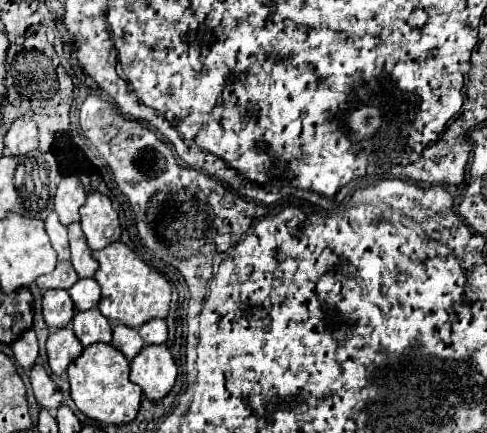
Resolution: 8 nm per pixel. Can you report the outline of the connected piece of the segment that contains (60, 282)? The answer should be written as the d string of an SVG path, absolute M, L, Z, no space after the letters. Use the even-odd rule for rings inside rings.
M59 261L55 271L51 271L49 275L41 275L37 279L37 285L45 291L45 289L69 289L75 281L77 281L77 273L71 267L69 261Z

